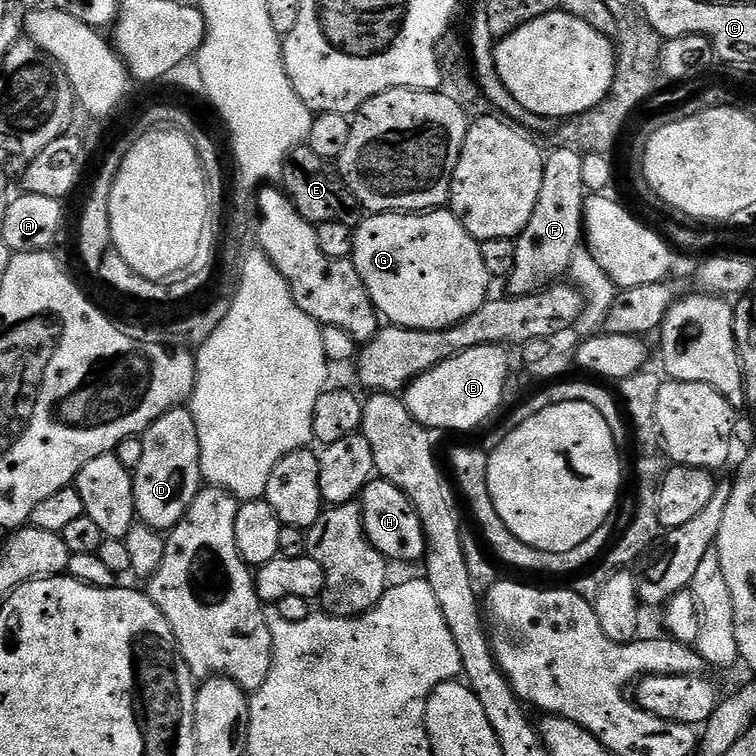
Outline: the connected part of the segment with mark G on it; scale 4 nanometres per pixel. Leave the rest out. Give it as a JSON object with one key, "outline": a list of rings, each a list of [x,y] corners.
{"outline":[[[451,210],[377,212],[365,215],[354,231],[352,265],[358,270],[377,313],[389,325],[414,330],[442,330],[462,322],[489,299],[490,277],[482,263],[480,241],[465,230]]]}

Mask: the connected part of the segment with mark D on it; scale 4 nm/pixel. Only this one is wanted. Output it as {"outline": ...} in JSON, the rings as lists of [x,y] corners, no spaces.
{"outline":[[[187,407],[171,408],[162,418],[158,418],[142,433],[144,449],[142,462],[132,472],[134,486],[134,502],[139,523],[149,524],[157,530],[171,530],[183,518],[190,502],[200,493],[202,477],[200,475],[200,447],[198,446],[198,430],[194,426],[194,418]]]}

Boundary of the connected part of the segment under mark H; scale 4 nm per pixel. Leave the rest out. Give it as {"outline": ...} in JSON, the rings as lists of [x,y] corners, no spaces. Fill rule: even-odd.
{"outline":[[[374,478],[368,483],[358,497],[362,526],[369,542],[389,562],[396,560],[400,564],[412,564],[423,561],[426,542],[424,541],[424,527],[406,494],[394,486],[394,482]]]}

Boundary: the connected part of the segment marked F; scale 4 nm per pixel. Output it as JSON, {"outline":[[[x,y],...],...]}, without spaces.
{"outline":[[[553,147],[544,158],[542,190],[534,202],[534,214],[520,235],[515,237],[514,270],[506,281],[507,295],[531,296],[557,283],[567,273],[584,239],[584,201],[586,189],[582,182],[582,155],[574,150]]]}

